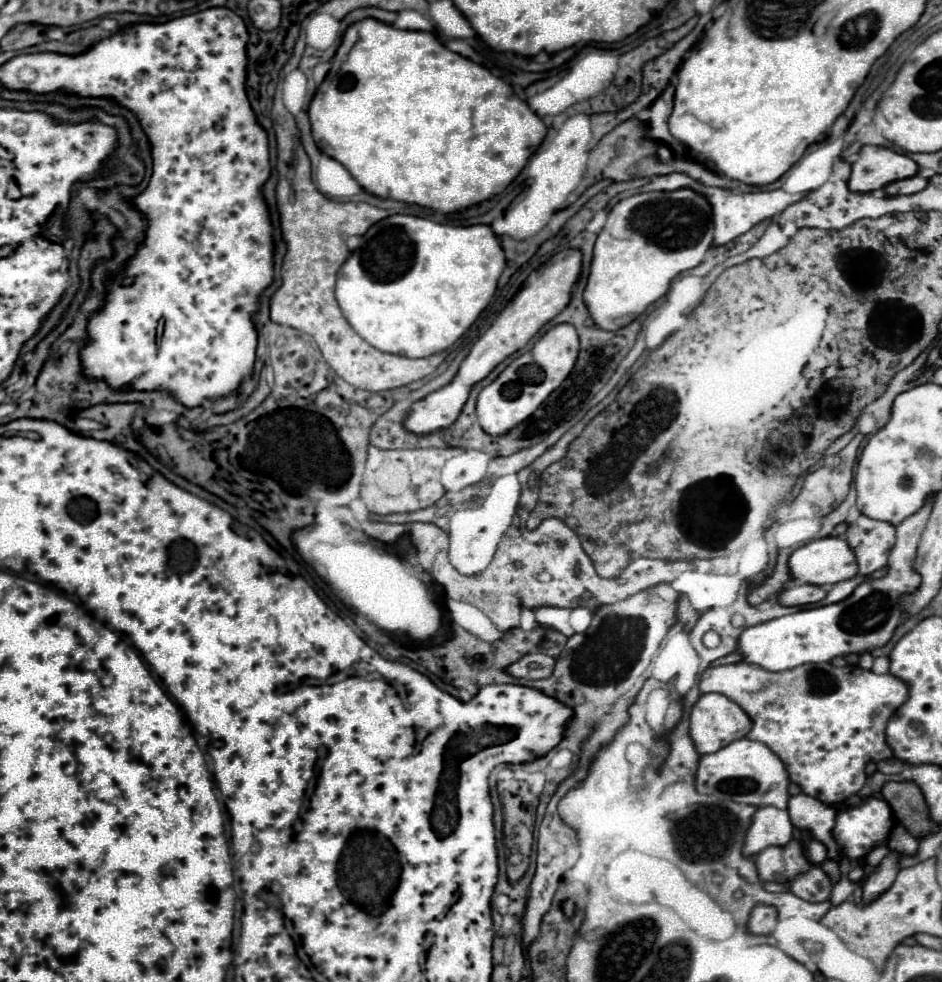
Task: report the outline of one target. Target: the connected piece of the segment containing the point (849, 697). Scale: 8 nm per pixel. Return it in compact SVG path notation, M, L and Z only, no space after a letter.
M745 661L709 667L701 675L699 691L721 693L735 701L753 721L753 729L747 733L747 739L765 743L785 763L789 781L799 785L805 795L811 795L827 805L837 805L859 793L865 785L867 761L893 757L883 731L887 727L887 719L891 719L891 715L903 705L903 699L907 699L907 687L903 687L899 679L891 679L889 673L877 675L857 665L833 667L829 663L811 663L781 673L771 673Z

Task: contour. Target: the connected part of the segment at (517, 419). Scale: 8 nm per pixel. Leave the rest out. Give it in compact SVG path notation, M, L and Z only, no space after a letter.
M561 323L561 325L555 325L551 327L535 345L533 349L529 351L527 355L527 361L529 357L533 359L533 365L535 367L525 367L525 355L521 355L519 359L511 361L507 365L507 369L493 381L489 383L481 393L479 393L479 399L477 399L477 417L479 417L479 425L485 433L497 437L497 435L505 435L507 431L511 431L513 427L517 427L519 423L523 423L527 417L531 417L535 413L535 409L563 383L563 379L571 373L571 367L575 365L575 359L579 355L579 337L577 337L577 331L573 325L569 323Z

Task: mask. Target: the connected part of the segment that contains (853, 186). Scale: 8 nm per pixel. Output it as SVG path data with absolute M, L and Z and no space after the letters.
M865 145L859 151L859 159L851 165L849 189L857 193L869 193L883 189L887 183L897 179L913 177L919 171L917 163L901 153L887 147Z

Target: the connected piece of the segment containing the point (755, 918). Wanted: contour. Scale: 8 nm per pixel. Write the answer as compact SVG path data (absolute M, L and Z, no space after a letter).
M757 905L749 915L745 931L751 935L771 935L775 931L775 923L777 923L775 907Z

